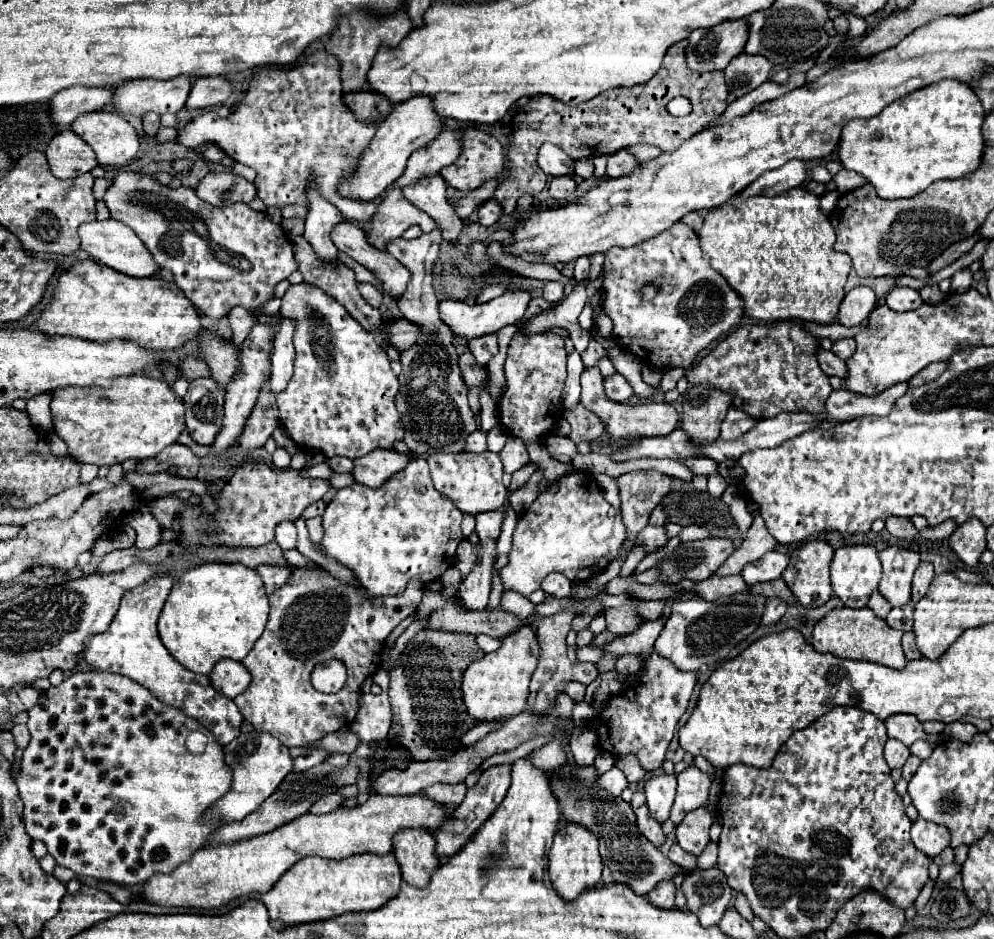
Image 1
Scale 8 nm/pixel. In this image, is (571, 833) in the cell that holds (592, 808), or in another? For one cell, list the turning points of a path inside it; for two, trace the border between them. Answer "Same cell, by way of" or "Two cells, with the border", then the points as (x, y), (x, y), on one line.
Two cells, with the border (564, 822), (582, 824), (582, 826), (588, 828), (588, 830), (592, 832), (594, 836), (596, 836), (599, 842), (599, 853), (602, 857), (603, 867)

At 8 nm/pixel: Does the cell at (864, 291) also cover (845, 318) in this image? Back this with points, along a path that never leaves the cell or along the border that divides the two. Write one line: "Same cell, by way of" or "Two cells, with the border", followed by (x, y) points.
Same cell, by way of (861, 312)

